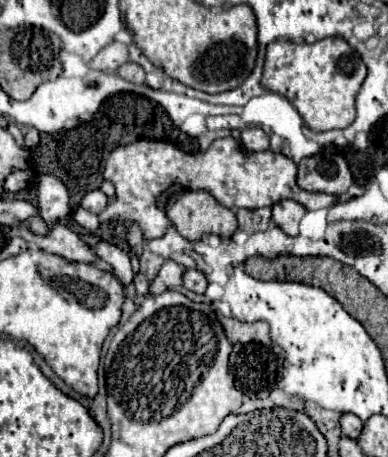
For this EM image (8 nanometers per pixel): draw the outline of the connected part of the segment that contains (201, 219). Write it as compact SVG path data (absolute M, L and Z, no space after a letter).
M180 192L166 204L166 216L186 240L200 240L202 234L230 238L238 224L230 208L220 206L208 192Z

